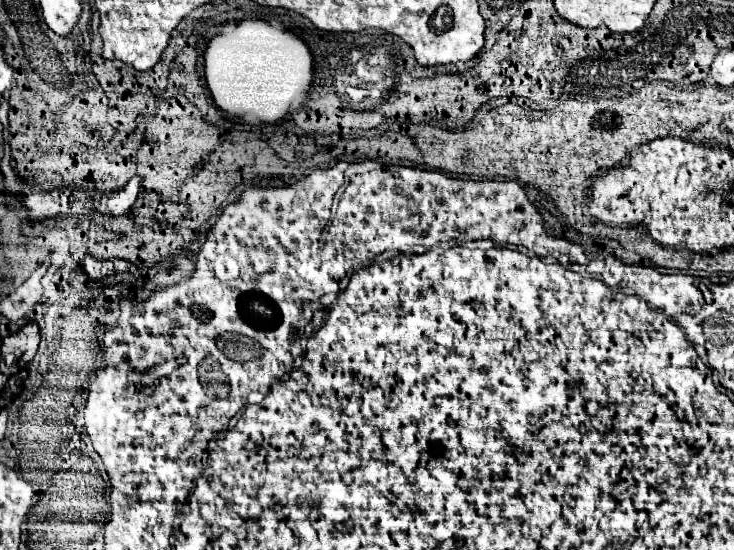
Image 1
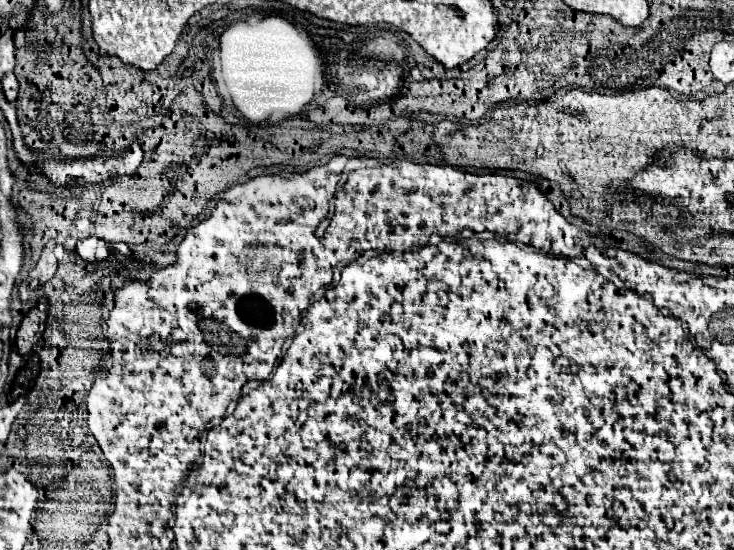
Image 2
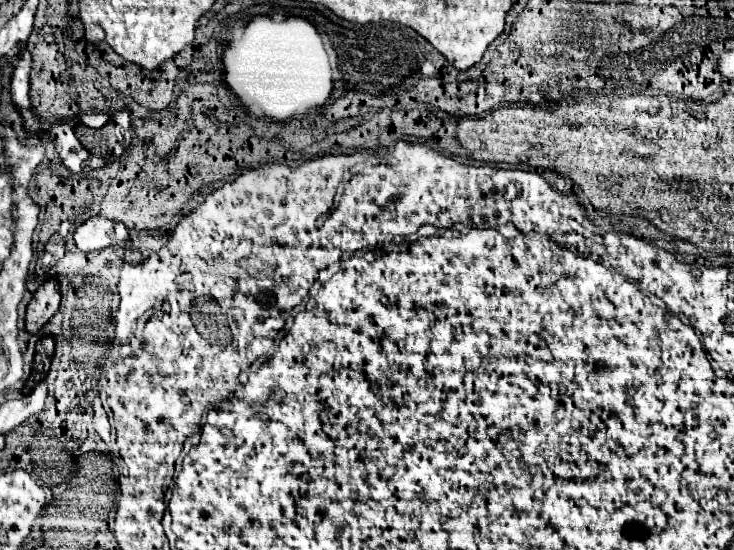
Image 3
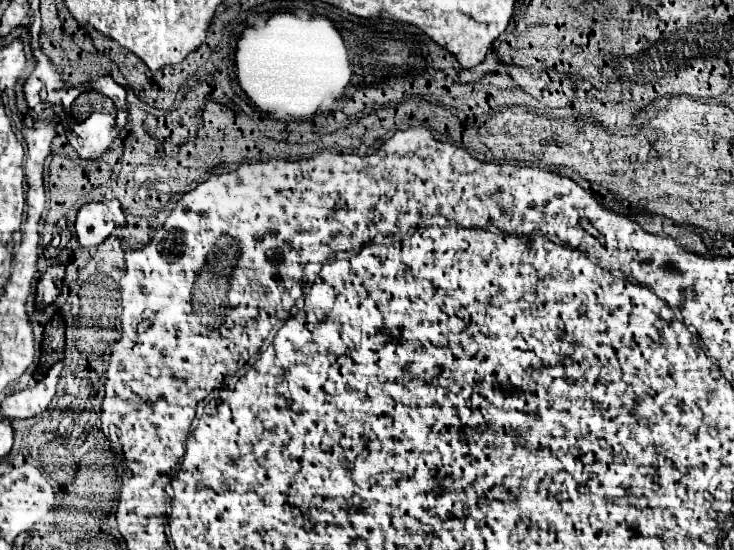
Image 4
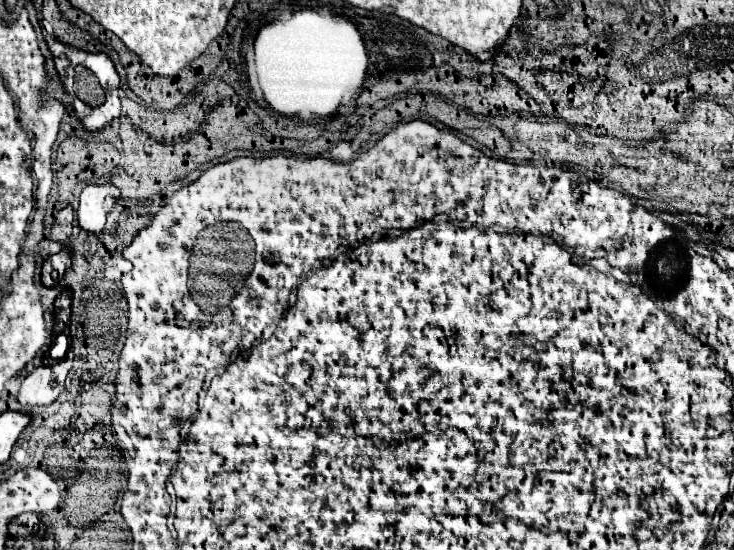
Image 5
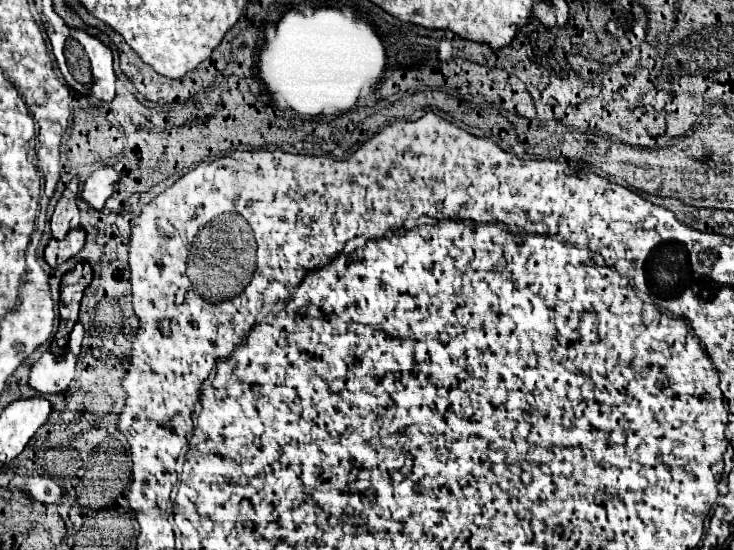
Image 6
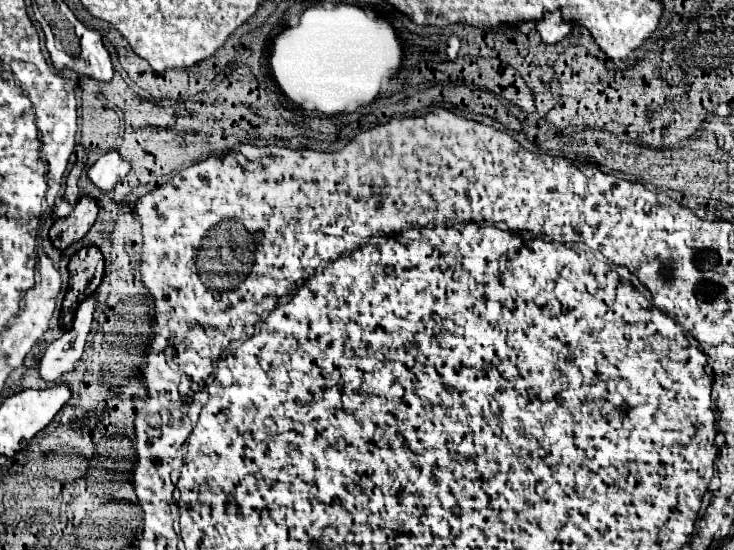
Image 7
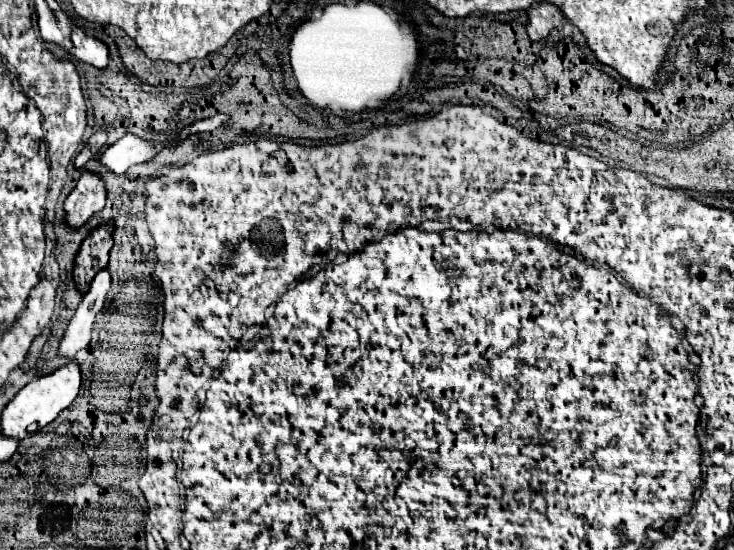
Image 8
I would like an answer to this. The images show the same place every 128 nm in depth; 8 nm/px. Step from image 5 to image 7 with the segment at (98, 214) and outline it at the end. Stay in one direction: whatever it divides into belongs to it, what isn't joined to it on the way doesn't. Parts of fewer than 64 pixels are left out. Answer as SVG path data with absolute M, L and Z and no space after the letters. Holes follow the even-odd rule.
M114 150L114 152L102 154L94 162L94 166L88 170L88 180L96 188L100 188L104 192L110 192L116 186L116 182L128 174L128 170L130 170L130 164L126 164L122 160L122 156Z

